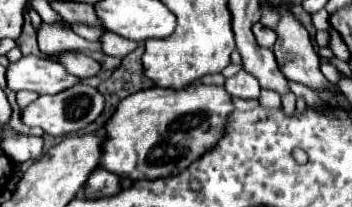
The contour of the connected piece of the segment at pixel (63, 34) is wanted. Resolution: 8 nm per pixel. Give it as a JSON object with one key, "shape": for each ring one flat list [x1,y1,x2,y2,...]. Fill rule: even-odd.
{"shape":[[44,23,36,31,38,45,44,55,52,55,58,51,72,51,72,49,86,49,86,51,101,51,99,42,86,41,78,37,70,27,62,23]]}

